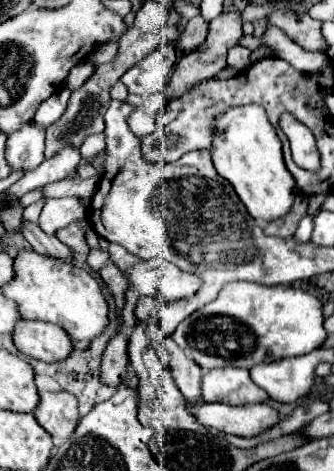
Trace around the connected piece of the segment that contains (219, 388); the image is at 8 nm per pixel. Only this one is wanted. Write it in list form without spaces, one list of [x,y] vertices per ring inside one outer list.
[[[215,367],[203,373],[201,393],[205,401],[217,401],[227,405],[245,405],[245,403],[263,403],[267,393],[261,391],[249,377],[247,369]]]

